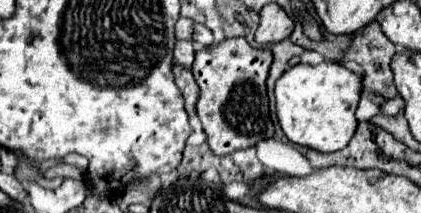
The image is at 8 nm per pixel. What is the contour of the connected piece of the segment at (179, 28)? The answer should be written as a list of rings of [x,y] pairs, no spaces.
[[[179,18],[175,24],[175,36],[179,40],[191,40],[193,36],[193,20],[191,18]]]

